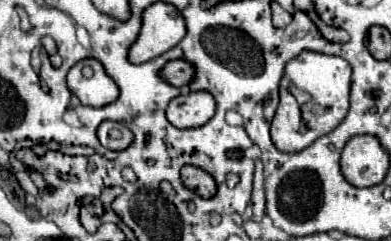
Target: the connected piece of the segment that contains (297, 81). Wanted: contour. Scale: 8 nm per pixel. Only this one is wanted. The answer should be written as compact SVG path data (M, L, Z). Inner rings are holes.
M301 52L297 58L289 60L279 84L279 108L271 122L271 140L281 152L299 152L313 144L317 138L329 134L349 110L349 90L351 90L351 66L341 56L327 56L319 52ZM289 86L307 92L311 98L299 104L291 96Z

